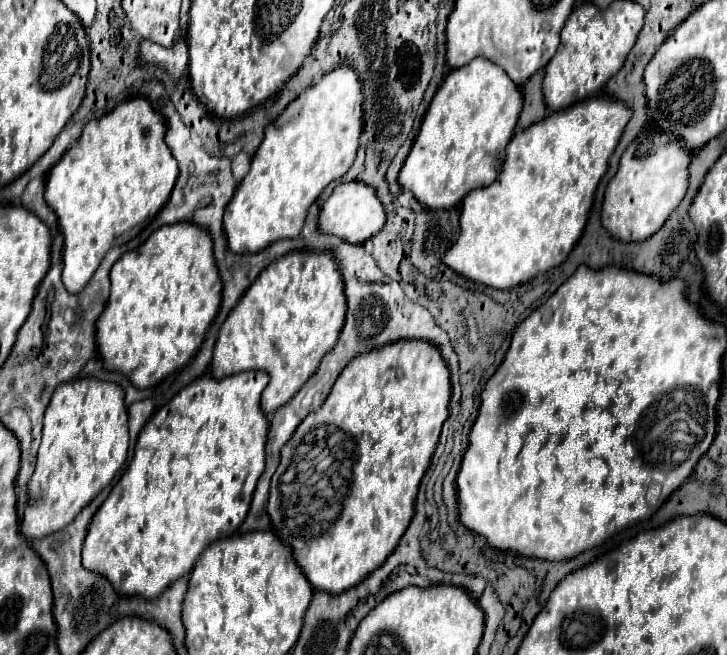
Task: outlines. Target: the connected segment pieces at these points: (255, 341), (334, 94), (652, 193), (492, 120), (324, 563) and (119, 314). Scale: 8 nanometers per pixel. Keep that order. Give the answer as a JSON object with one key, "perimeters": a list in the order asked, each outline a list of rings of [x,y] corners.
{"perimeters":[[[[331,251],[287,253],[275,259],[267,269],[259,273],[257,281],[247,289],[247,293],[239,299],[237,307],[229,313],[229,317],[221,325],[211,361],[213,377],[223,379],[237,371],[249,371],[249,369],[261,369],[269,373],[271,381],[263,391],[261,407],[265,413],[271,413],[283,407],[303,387],[309,375],[317,371],[321,359],[335,347],[345,323],[345,313],[347,313],[347,301],[345,301],[343,277],[335,255]]],[[[341,63],[319,83],[305,89],[265,129],[265,139],[251,161],[251,171],[225,209],[223,227],[229,251],[259,253],[267,245],[297,237],[309,207],[321,191],[349,171],[363,131],[361,79],[351,63]]],[[[659,127],[643,129],[637,139],[627,147],[619,161],[619,171],[609,181],[601,223],[619,241],[645,241],[657,233],[667,217],[677,209],[689,185],[689,163],[693,153],[679,141],[661,131]]],[[[475,57],[471,63],[453,69],[435,93],[419,129],[419,135],[403,163],[403,169],[399,173],[401,187],[409,189],[423,205],[431,209],[451,209],[459,205],[469,191],[491,185],[503,171],[505,151],[513,137],[521,107],[521,89],[509,79],[509,75],[501,67],[497,67],[489,59]]],[[[399,339],[397,343],[389,343],[385,347],[369,351],[365,355],[357,355],[353,361],[349,361],[347,367],[343,369],[343,373],[337,377],[337,383],[333,385],[331,393],[327,395],[323,407],[309,413],[305,417],[305,421],[301,421],[301,425],[295,429],[289,443],[285,443],[285,447],[281,449],[281,463],[271,479],[267,513],[271,517],[277,537],[293,547],[293,557],[297,559],[297,565],[301,567],[301,571],[305,573],[305,577],[309,579],[309,583],[315,589],[327,591],[333,595],[343,593],[343,591],[355,587],[357,583],[361,583],[377,567],[381,567],[381,563],[385,563],[385,559],[393,553],[393,549],[397,547],[401,535],[407,531],[409,521],[413,517],[419,483],[421,483],[421,479],[431,463],[431,457],[435,453],[435,447],[437,447],[437,441],[441,435],[441,427],[443,427],[445,419],[449,417],[449,399],[451,399],[449,369],[447,369],[447,363],[441,359],[439,349],[433,347],[433,343],[429,343],[429,341]]],[[[175,223],[175,225],[169,225],[169,227],[161,227],[157,229],[139,249],[135,251],[129,251],[125,253],[111,269],[111,295],[109,295],[109,301],[107,301],[107,307],[105,311],[101,313],[101,317],[97,319],[97,347],[99,347],[99,353],[101,353],[101,359],[103,359],[103,365],[111,371],[121,371],[123,375],[129,377],[129,381],[135,385],[135,387],[151,387],[155,383],[159,383],[163,377],[167,377],[169,373],[185,367],[191,357],[197,353],[197,349],[201,347],[203,339],[205,339],[205,331],[207,327],[211,325],[213,317],[217,315],[219,311],[219,305],[221,305],[221,293],[223,293],[223,283],[221,283],[221,277],[219,277],[219,271],[217,271],[217,265],[215,265],[215,259],[213,259],[213,237],[203,231],[203,227],[197,227],[195,223]]]]}

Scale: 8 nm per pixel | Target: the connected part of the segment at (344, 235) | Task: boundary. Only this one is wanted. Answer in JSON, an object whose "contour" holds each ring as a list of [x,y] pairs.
{"contour":[[[361,181],[337,185],[319,213],[319,229],[323,233],[335,235],[349,243],[365,243],[367,239],[371,239],[373,235],[377,235],[383,229],[385,221],[387,221],[385,207],[379,201],[377,191]]]}

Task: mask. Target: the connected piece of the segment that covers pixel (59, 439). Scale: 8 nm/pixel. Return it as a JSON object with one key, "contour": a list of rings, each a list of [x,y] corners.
{"contour":[[[79,377],[61,383],[55,389],[43,419],[43,439],[37,453],[37,467],[29,481],[31,503],[25,509],[25,517],[21,523],[21,533],[27,539],[41,539],[69,525],[77,517],[77,513],[117,475],[117,471],[127,459],[127,447],[129,447],[127,407],[123,397],[125,393],[117,383],[99,381],[95,377]]]}

